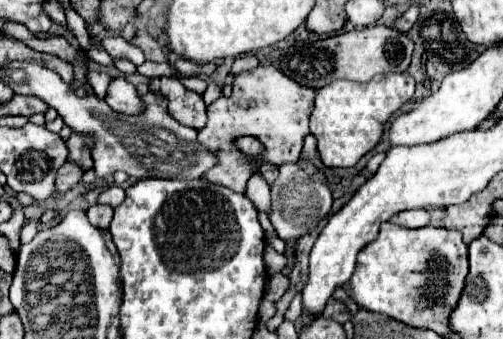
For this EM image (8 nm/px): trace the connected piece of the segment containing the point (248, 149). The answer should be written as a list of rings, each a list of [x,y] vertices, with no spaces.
[[[243,138],[245,142],[241,142],[239,146],[243,148],[243,154],[245,156],[249,156],[249,158],[257,158],[261,152],[263,152],[263,146],[261,146],[261,142],[257,140],[257,138]]]

